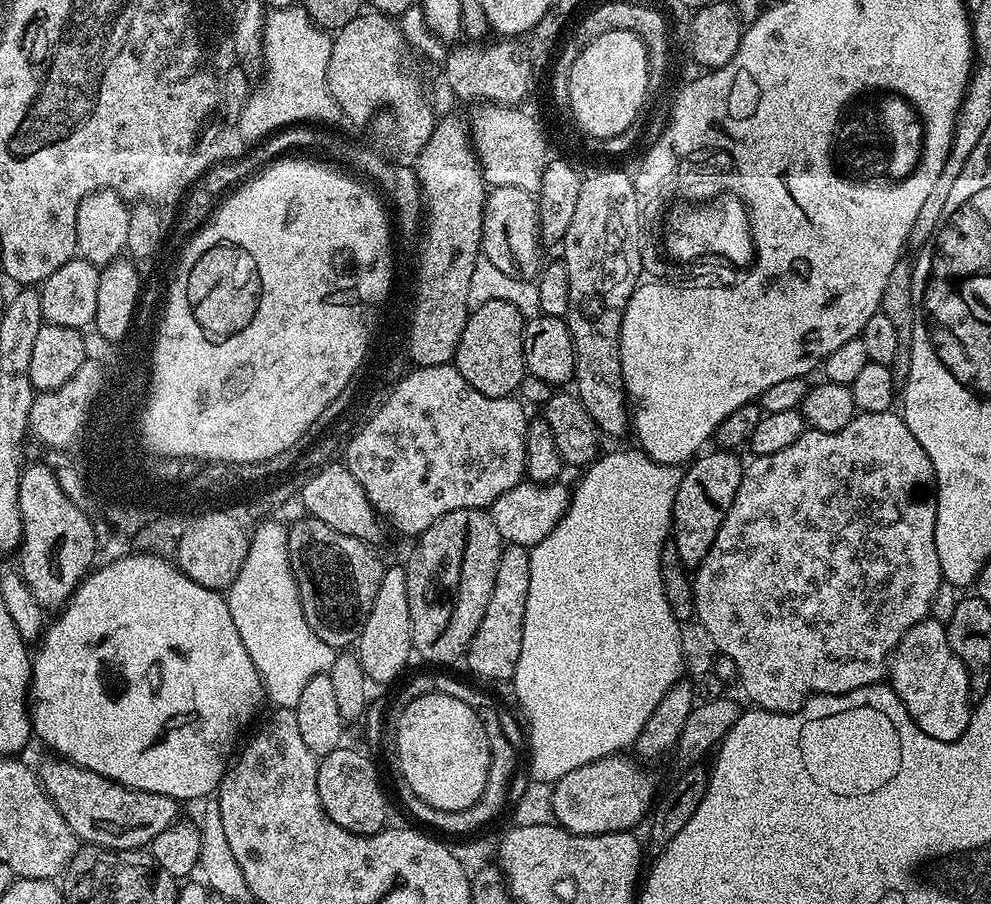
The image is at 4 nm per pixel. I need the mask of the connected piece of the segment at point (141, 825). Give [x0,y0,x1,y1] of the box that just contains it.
[38,759,178,849]

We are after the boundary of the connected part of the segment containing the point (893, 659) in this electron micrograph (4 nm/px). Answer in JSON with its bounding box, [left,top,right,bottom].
[887,618,973,742]

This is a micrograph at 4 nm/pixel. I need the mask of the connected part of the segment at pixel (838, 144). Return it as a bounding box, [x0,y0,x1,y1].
[827,88,905,191]

